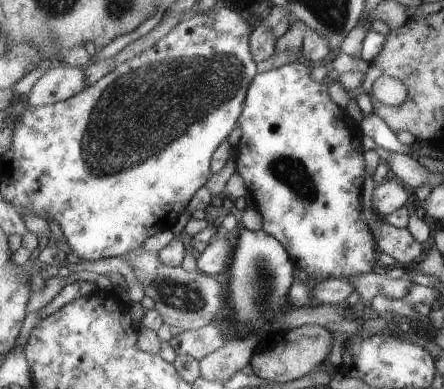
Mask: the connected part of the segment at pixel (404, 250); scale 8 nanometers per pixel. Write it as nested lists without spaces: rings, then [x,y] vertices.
[[[370,149],[363,153],[363,158],[365,158],[367,176],[365,176],[363,194],[361,195],[361,211],[374,234],[378,250],[393,257],[396,262],[401,263],[400,267],[402,268],[413,266],[427,254],[426,249],[414,239],[410,230],[397,228],[377,214],[372,199],[376,185],[372,180],[372,175],[379,157],[376,152]]]

